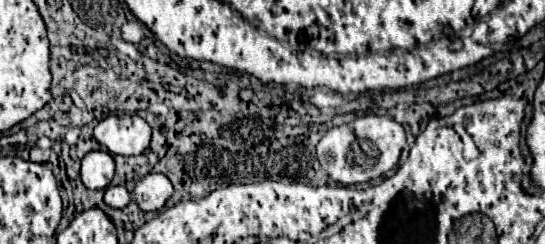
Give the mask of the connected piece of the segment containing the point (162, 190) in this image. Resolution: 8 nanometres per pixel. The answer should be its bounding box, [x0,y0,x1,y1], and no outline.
[134,174,174,212]

